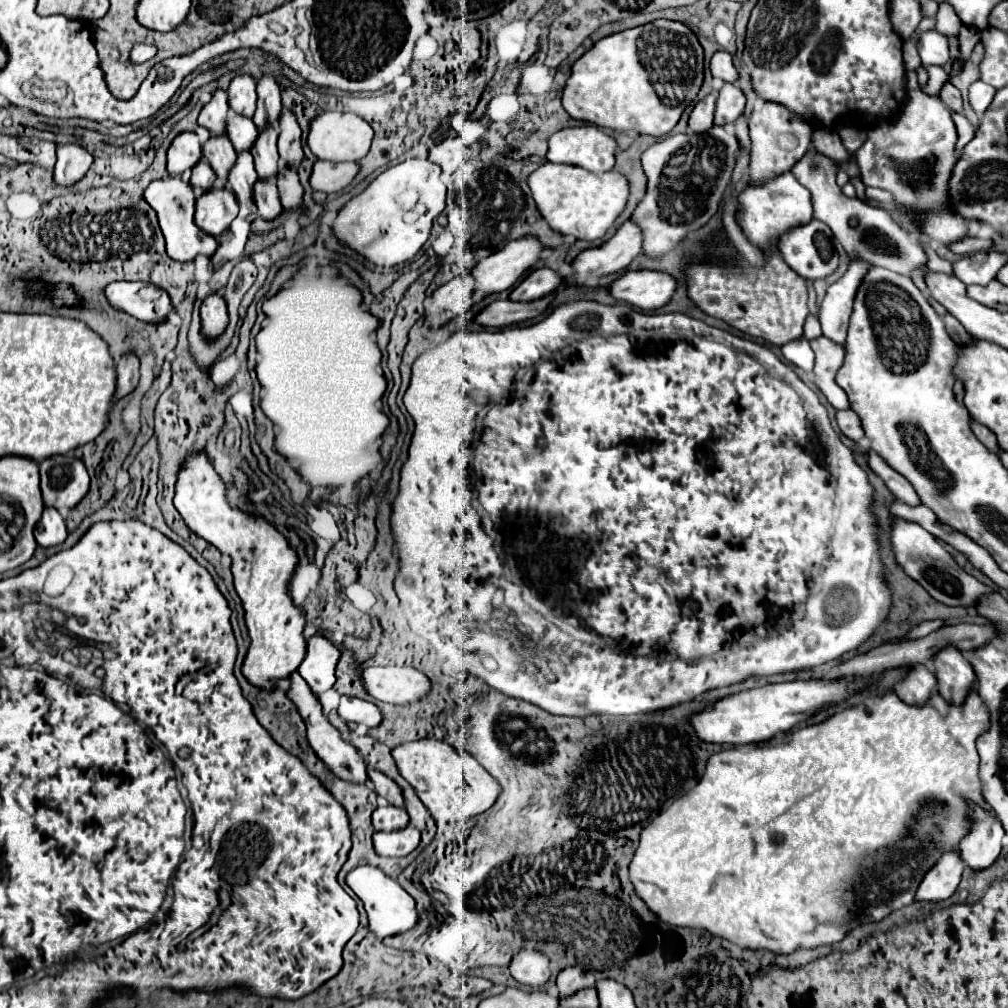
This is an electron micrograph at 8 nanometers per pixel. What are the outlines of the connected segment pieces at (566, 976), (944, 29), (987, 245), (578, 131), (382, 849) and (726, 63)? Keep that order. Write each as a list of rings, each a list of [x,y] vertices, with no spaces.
[[[565,968],[557,976],[557,988],[559,988],[559,998],[573,996],[577,990],[583,988],[593,988],[595,986],[595,976],[589,972],[583,972],[581,968]]]
[[[941,4],[939,12],[937,12],[937,26],[935,26],[937,32],[947,34],[947,38],[949,36],[959,38],[959,26],[961,26],[961,20],[953,12],[953,8],[949,4]]]
[[[963,238],[959,242],[949,244],[949,250],[953,254],[959,254],[959,256],[965,256],[969,252],[979,252],[979,250],[991,250],[991,248],[993,248],[993,242],[981,240],[981,238]]]
[[[593,124],[563,128],[549,138],[547,160],[581,166],[589,172],[605,172],[615,166],[615,140]]]
[[[407,826],[395,832],[375,832],[373,844],[379,856],[407,856],[419,846],[419,830]]]
[[[727,52],[713,54],[711,62],[709,62],[709,68],[711,68],[713,78],[721,78],[723,82],[735,82],[739,78],[739,74],[737,74],[737,70],[733,66],[733,58]]]

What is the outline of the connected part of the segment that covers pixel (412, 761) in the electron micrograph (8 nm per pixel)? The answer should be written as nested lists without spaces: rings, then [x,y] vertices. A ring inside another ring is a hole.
[[[427,738],[405,742],[393,748],[391,756],[399,768],[399,774],[413,786],[415,794],[427,806],[435,822],[457,822],[461,818],[467,820],[471,816],[477,816],[483,810],[489,810],[501,792],[497,780],[487,774],[481,764],[471,760],[469,754],[461,756],[457,750],[441,740]],[[429,756],[435,760],[435,768],[429,766]]]

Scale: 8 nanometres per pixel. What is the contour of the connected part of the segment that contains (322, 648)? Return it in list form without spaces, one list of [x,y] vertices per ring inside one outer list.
[[[315,634],[307,640],[307,654],[297,672],[315,694],[321,694],[335,684],[335,666],[339,656],[341,650],[329,638]]]

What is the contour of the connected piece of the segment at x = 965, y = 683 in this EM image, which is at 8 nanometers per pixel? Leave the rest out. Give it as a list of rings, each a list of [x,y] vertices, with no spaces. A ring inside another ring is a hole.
[[[955,646],[941,648],[931,660],[931,668],[939,682],[939,694],[953,704],[961,704],[969,688],[977,684],[971,664]]]

